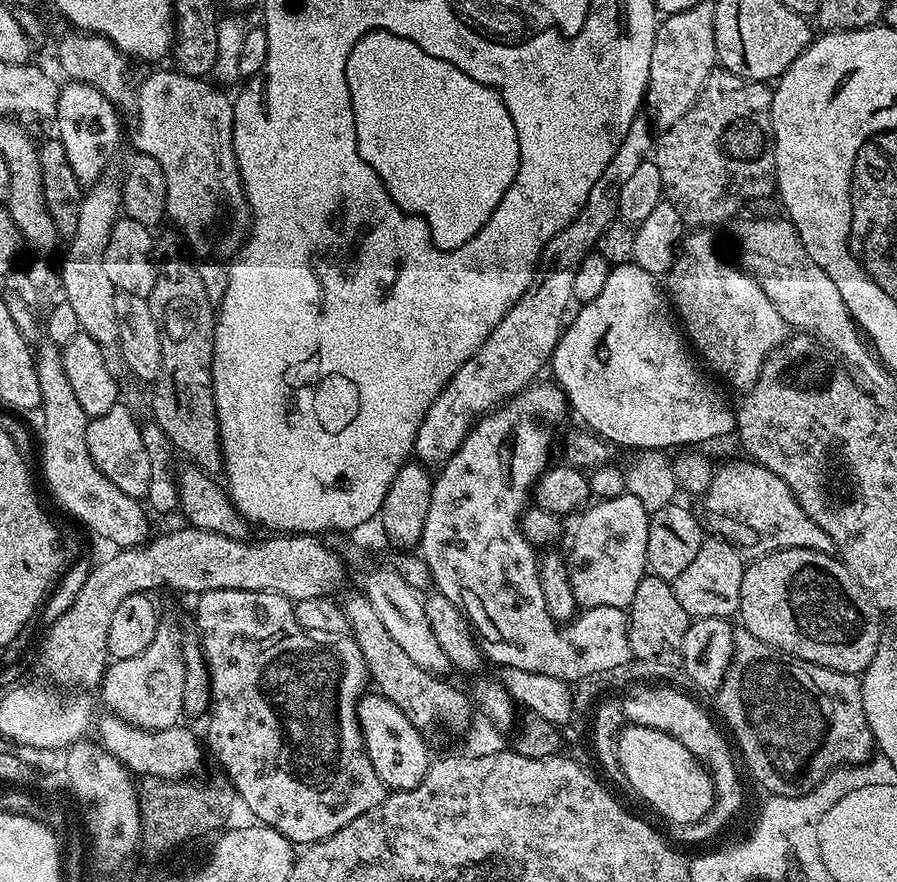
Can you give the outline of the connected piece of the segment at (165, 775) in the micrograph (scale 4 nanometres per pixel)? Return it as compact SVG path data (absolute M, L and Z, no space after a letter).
M104 714L100 720L98 740L134 774L141 777L159 776L161 780L179 780L196 774L192 772L198 771L204 764L204 752L200 749L201 737L199 740L190 729L184 727L147 732L144 728L128 724L118 716Z

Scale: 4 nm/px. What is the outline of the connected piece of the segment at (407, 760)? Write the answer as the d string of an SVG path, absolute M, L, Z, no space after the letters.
M379 694L365 695L361 699L358 709L360 713L360 729L364 732L364 748L368 751L374 772L378 774L385 789L392 792L405 792L414 786L418 786L428 773L428 767L431 766L434 759L433 753L428 753L428 744L424 741L421 729L414 722L410 722L410 718L406 718L406 714L402 714L402 710L398 710L398 706L394 706L394 702L390 702L387 696Z

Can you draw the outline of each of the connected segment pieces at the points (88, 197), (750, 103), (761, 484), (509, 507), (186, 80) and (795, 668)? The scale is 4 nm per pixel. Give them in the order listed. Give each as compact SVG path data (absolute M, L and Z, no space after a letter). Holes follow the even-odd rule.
M101 178L85 191L82 206L78 206L78 227L67 241L68 253L58 264L58 284L64 287L63 299L75 310L81 329L98 341L101 346L115 345L118 341L118 322L114 314L114 298L118 289L110 282L106 271L106 242L110 240L110 230L122 216L120 184Z
M717 67L710 74L710 78L704 84L700 97L674 122L674 126L663 129L659 133L658 139L654 144L654 159L658 166L658 174L662 174L662 186L666 199L678 210L678 214L684 220L685 225L692 230L704 230L708 224L716 224L719 220L724 220L727 216L735 217L740 207L747 200L760 200L763 196L773 195L776 192L776 141L772 138L772 94L773 89L763 80L747 80L746 77L740 77L738 74L730 73L723 67Z
M743 458L737 464L724 464L715 469L710 486L704 491L703 519L708 519L707 527L713 528L717 537L729 540L745 553L763 554L777 552L779 548L805 548L815 552L833 551L830 534L813 522L810 514L798 506L798 498L770 470ZM748 551L748 552L747 552Z
M533 382L528 387L523 388L518 395L511 397L507 402L499 405L487 416L481 416L472 425L471 432L462 442L462 446L456 451L445 464L439 469L438 475L433 479L433 492L430 494L430 508L427 511L425 526L422 528L420 543L418 545L419 555L426 562L432 574L431 581L434 583L435 591L446 594L450 602L454 602L460 607L460 611L468 617L472 631L478 637L481 653L488 656L500 668L513 668L514 670L530 670L530 674L550 674L550 678L558 678L575 682L586 678L586 674L598 674L598 670L611 670L614 666L622 666L622 662L633 659L630 650L630 634L628 633L628 613L625 609L614 606L594 606L585 608L575 618L559 624L554 618L550 618L548 608L544 605L544 595L542 594L542 582L540 581L540 560L536 556L537 549L522 534L520 529L520 517L523 516L525 508L529 507L534 496L534 489L540 476L550 467L548 459L552 456L552 428L548 425L548 420L560 420L564 416L564 411L569 411L568 399L564 397L564 392L560 385L555 382L540 384Z
M171 70L172 72L152 72L140 84L140 89L136 92L136 129L132 132L133 149L136 152L150 154L150 158L162 166L162 174L166 174L166 213L167 219L176 223L178 231L184 235L184 240L196 252L201 252L201 257L232 258L244 247L244 241L248 239L248 233L252 226L252 208L248 204L248 199L244 193L244 183L238 170L238 162L234 154L234 114L232 113L233 101L224 92L219 92L217 85L207 79L198 76L188 76L185 72Z
M740 630L735 633L732 661L725 670L720 688L714 693L714 699L728 723L727 731L738 752L740 747L743 767L746 772L748 767L749 774L765 788L765 793L805 796L807 792L815 790L831 772L845 766L863 764L873 755L874 741L870 722L866 722L866 710L862 706L860 680L853 673L835 672L788 656L754 638L754 634L749 632Z

